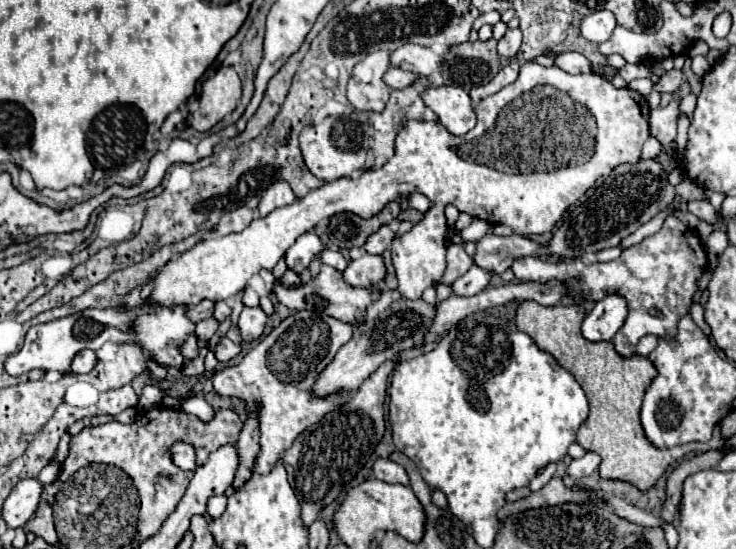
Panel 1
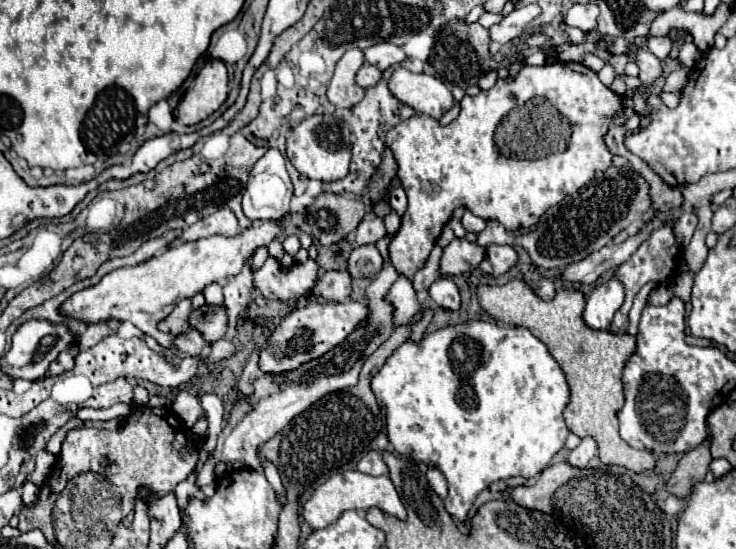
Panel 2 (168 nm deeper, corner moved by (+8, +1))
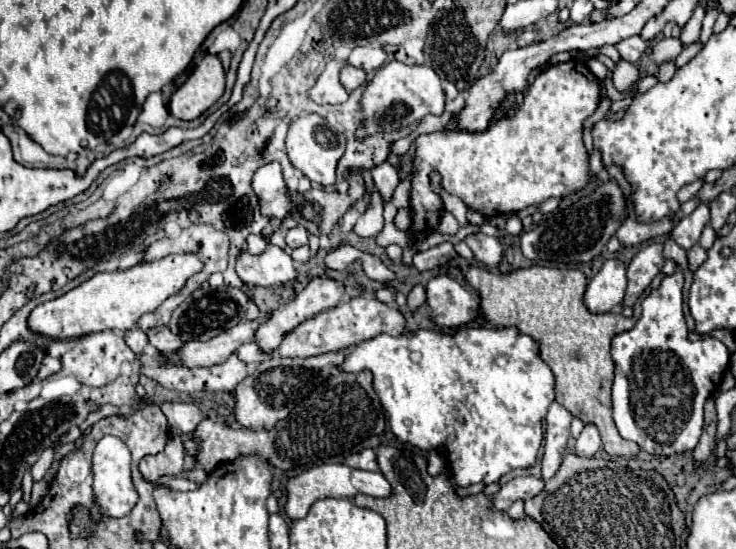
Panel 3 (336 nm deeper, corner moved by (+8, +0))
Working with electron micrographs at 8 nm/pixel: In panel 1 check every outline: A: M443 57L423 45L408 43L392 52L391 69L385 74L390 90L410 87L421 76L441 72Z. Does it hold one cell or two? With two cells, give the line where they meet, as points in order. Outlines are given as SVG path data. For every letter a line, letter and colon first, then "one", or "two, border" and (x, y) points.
A: two, border (391, 66), (412, 70), (421, 75)

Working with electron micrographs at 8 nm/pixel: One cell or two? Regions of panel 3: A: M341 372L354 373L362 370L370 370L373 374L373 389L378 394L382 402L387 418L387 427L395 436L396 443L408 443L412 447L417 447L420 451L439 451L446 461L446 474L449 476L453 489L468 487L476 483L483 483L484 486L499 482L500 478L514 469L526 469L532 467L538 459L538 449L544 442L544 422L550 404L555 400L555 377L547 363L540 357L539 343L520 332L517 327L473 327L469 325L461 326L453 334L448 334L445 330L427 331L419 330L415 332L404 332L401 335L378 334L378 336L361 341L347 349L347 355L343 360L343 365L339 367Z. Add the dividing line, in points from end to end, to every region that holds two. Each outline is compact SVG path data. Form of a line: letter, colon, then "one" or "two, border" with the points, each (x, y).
A: one

